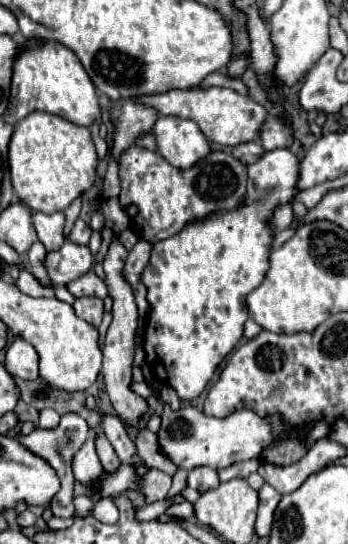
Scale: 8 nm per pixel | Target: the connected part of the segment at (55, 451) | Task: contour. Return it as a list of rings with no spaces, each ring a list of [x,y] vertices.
[[[75,413],[63,415],[59,427],[55,427],[55,429],[35,429],[25,437],[19,435],[21,445],[27,447],[31,453],[39,455],[41,459],[45,459],[55,469],[55,473],[61,481],[61,491],[51,501],[51,509],[53,509],[55,517],[73,517],[75,515],[75,509],[73,509],[73,481],[75,481],[75,477],[71,473],[71,457],[87,441],[87,435],[89,435],[89,425],[85,423],[85,419],[81,419]]]

